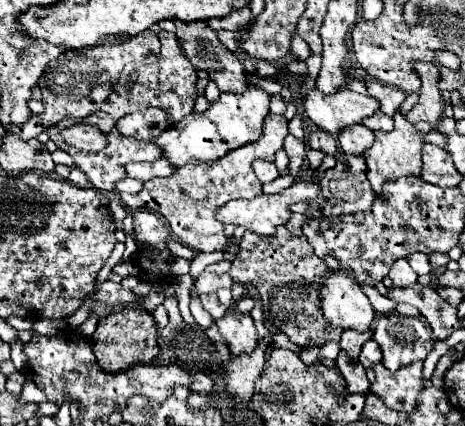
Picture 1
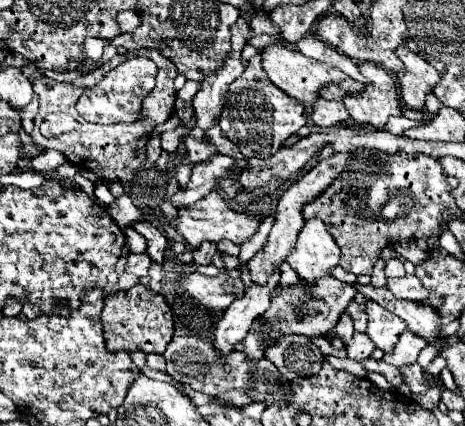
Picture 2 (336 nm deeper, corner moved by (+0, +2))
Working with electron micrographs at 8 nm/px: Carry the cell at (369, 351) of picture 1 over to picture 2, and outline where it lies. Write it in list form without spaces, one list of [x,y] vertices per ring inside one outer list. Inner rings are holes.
[[[354,333],[354,337],[346,343],[346,353],[350,359],[354,361],[364,361],[372,355],[372,351],[376,349],[376,345],[372,343],[372,339],[364,333]]]

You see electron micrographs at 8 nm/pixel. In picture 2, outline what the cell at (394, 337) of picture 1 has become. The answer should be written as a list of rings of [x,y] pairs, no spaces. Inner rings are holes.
[[[372,301],[366,303],[366,313],[368,313],[368,337],[376,343],[378,349],[390,353],[398,341],[398,335],[406,329],[406,323]]]

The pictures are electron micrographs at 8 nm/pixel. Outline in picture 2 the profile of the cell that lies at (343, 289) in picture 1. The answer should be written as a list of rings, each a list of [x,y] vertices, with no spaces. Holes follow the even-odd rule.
[[[308,219],[300,229],[298,241],[286,261],[306,281],[314,281],[328,275],[328,269],[340,261],[340,247],[328,233],[322,219]]]

